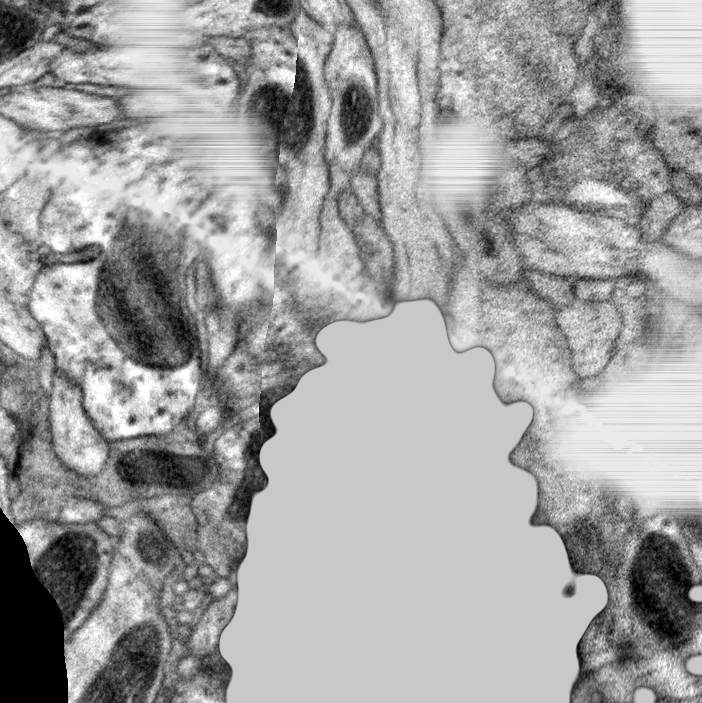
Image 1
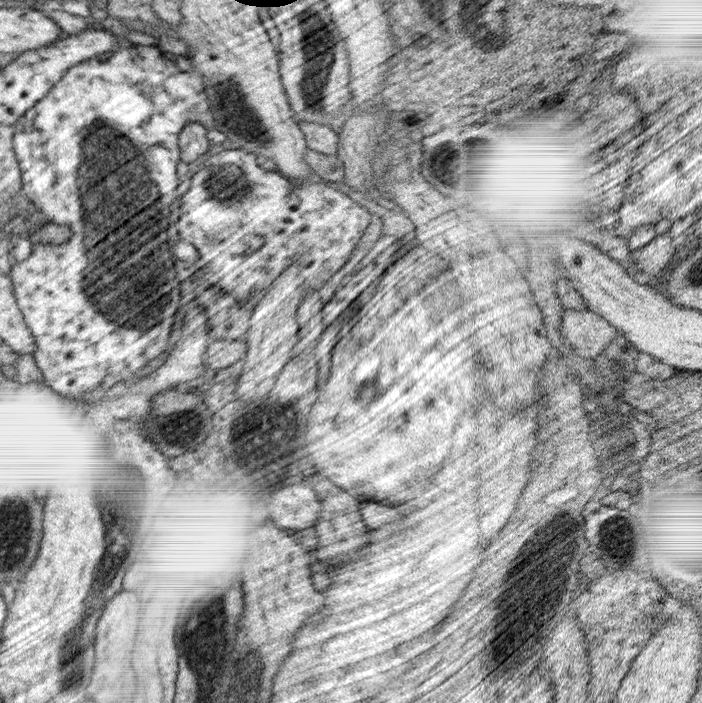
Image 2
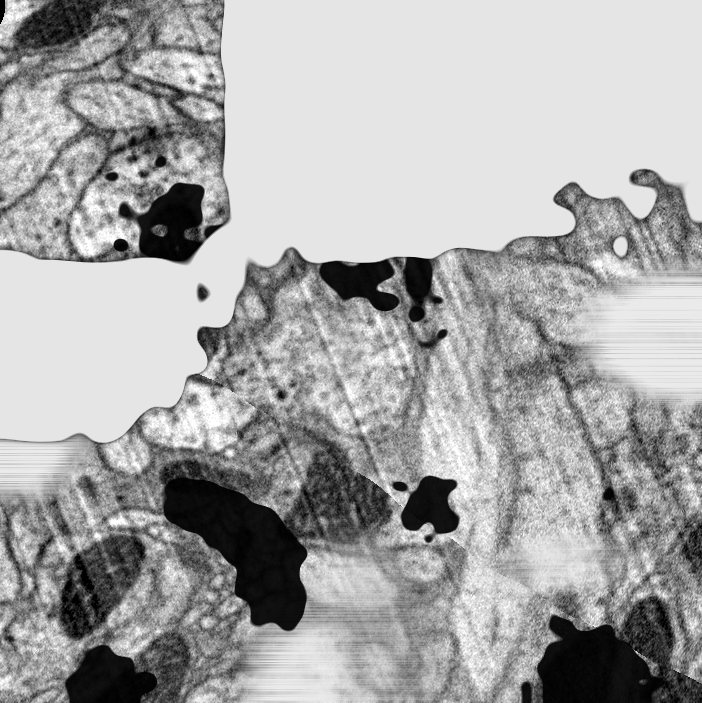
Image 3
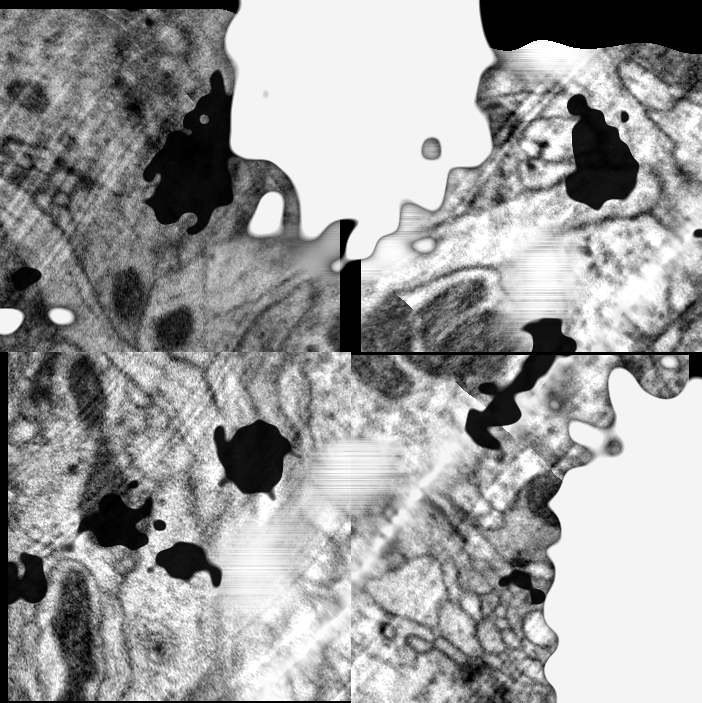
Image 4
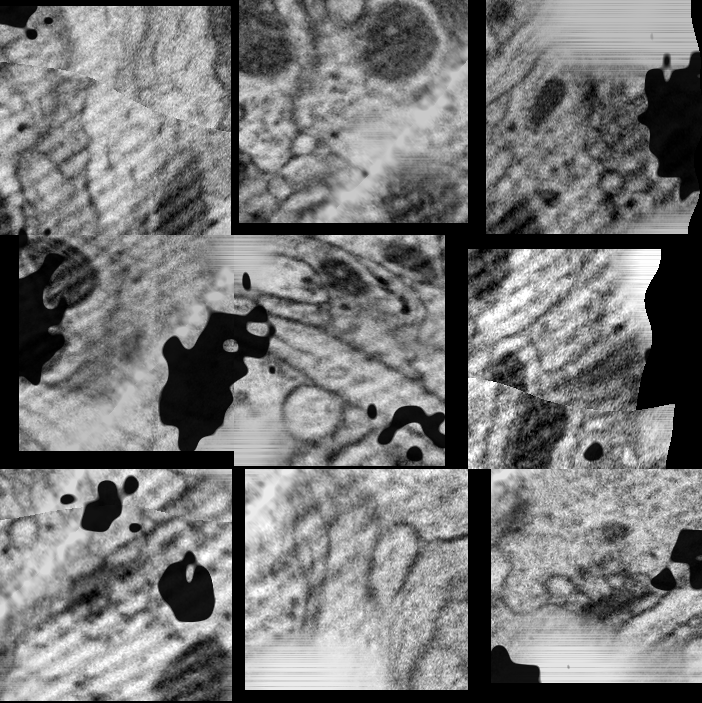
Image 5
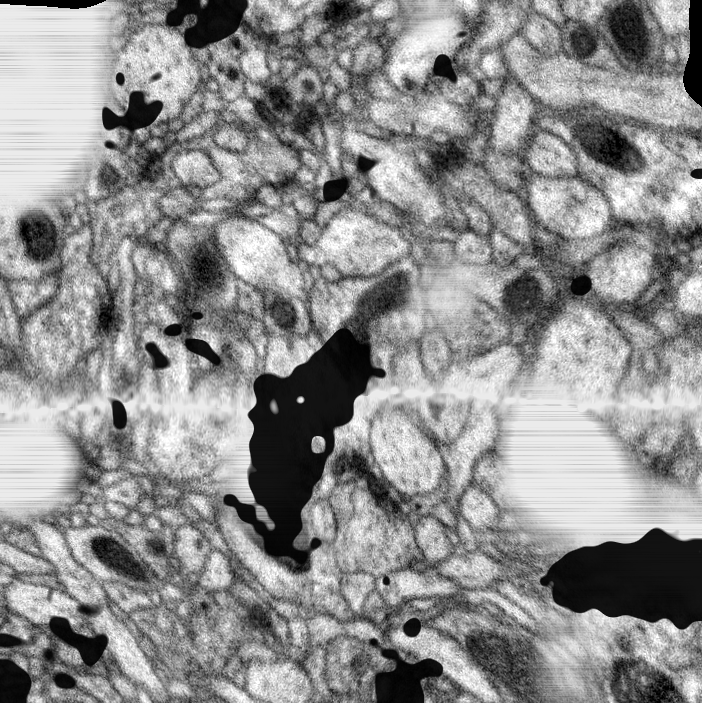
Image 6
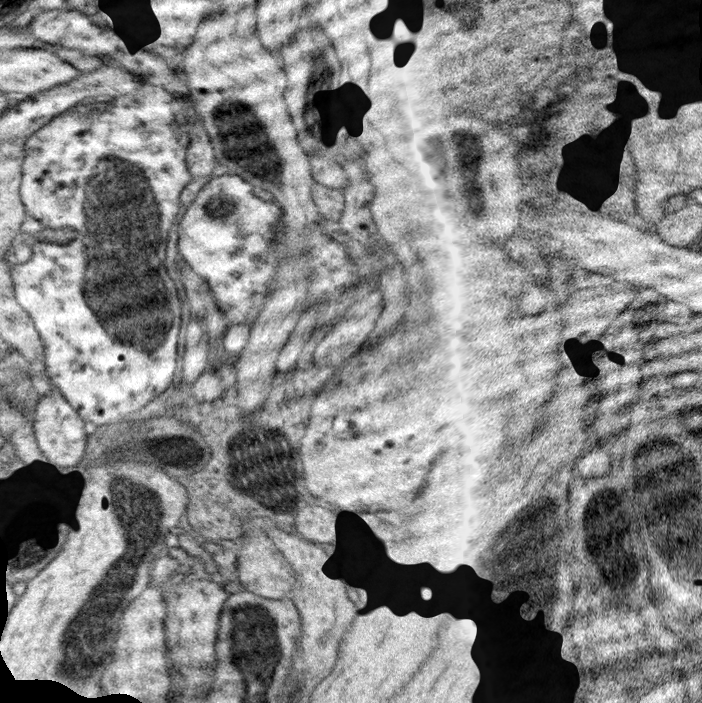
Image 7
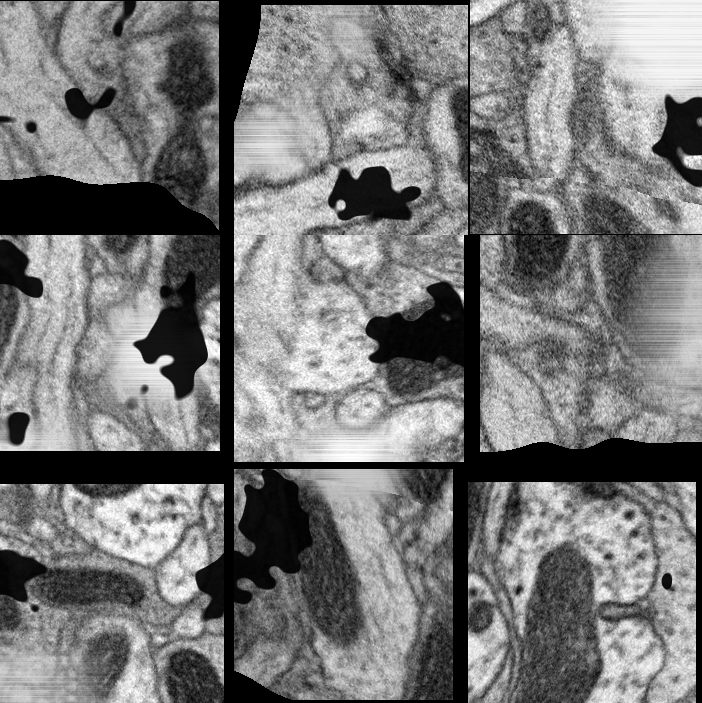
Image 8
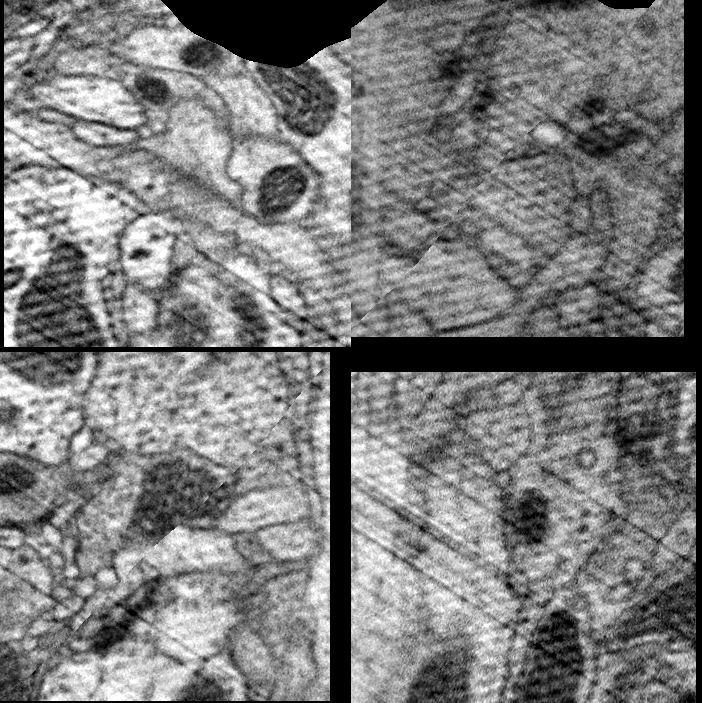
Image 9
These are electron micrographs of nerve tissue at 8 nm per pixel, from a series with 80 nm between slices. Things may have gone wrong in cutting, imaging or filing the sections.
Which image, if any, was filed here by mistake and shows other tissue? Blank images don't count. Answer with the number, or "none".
6

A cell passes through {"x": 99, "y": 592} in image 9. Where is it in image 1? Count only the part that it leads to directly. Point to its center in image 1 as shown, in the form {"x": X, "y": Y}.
{"x": 218, "y": 619}

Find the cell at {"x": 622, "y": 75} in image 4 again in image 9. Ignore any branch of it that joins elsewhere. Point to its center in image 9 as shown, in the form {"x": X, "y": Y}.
{"x": 15, "y": 52}

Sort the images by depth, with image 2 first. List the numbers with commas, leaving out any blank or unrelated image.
2, 7, 8, 1, 3, 9, 5, 4

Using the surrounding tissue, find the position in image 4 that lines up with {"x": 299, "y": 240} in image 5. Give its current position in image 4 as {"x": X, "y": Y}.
{"x": 550, "y": 96}

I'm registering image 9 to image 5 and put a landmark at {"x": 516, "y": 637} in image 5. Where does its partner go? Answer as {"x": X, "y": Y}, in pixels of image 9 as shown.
{"x": 506, "y": 190}

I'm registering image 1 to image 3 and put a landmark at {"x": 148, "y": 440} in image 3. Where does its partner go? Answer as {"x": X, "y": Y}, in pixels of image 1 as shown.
{"x": 102, "y": 425}

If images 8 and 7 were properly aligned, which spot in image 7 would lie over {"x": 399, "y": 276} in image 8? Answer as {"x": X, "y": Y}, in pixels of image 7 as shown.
{"x": 290, "y": 384}

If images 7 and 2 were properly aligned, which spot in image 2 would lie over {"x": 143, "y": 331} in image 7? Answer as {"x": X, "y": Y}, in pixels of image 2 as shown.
{"x": 143, "y": 315}

